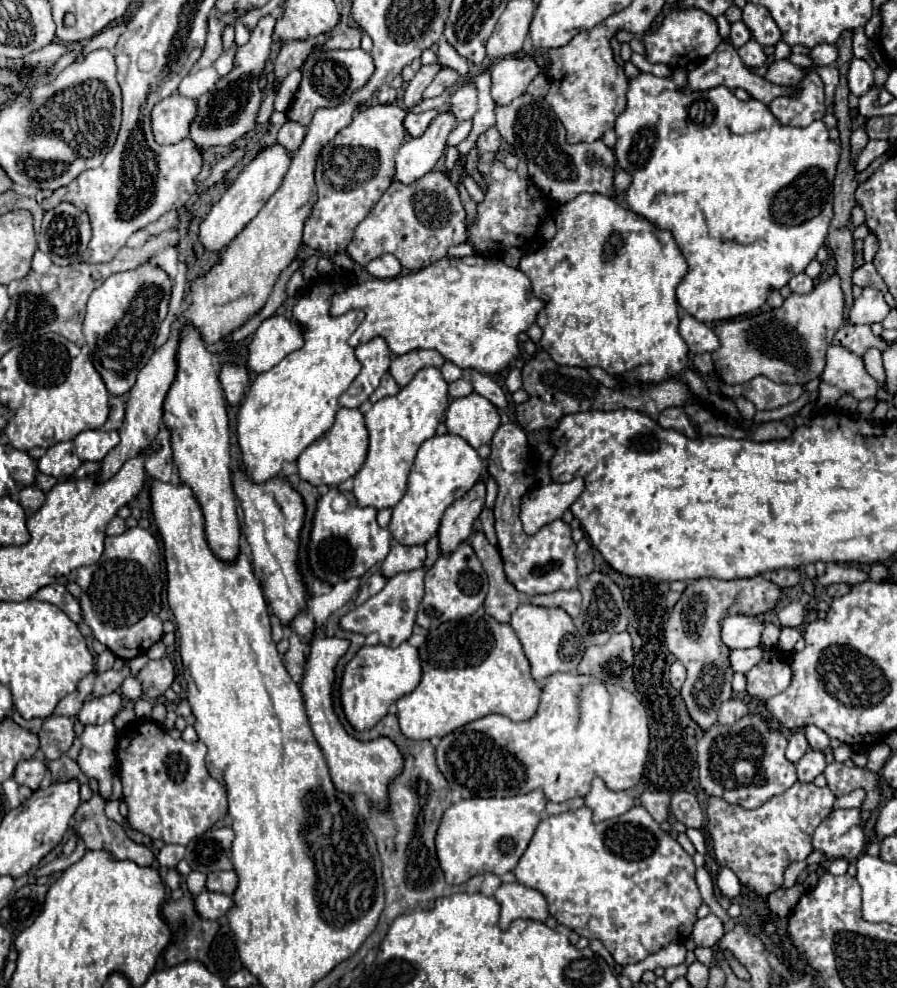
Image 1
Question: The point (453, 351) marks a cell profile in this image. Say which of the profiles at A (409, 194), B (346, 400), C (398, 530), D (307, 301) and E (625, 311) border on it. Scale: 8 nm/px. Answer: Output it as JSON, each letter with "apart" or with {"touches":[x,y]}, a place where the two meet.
{"A":{"touches":[426,265]},"B":{"touches":[377,337]},"C":"apart","D":{"touches":[345,313]},"E":{"touches":[531,292]}}

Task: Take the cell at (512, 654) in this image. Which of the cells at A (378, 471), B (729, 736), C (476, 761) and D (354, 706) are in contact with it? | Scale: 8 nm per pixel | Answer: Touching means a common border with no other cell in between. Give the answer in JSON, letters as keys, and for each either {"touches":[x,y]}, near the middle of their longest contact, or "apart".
{"A":"apart","B":"apart","C":{"touches":[501,714]},"D":{"touches":[417,683]}}

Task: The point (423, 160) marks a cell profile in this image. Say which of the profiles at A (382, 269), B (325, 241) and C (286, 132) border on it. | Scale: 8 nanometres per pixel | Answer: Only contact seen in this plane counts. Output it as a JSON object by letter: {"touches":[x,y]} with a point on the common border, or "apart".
{"A":"apart","B":{"touches":[394,158]},"C":"apart"}

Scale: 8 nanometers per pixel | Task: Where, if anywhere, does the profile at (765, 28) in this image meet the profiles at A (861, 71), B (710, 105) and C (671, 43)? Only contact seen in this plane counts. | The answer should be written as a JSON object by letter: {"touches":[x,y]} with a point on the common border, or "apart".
{"A":"apart","B":"apart","C":"apart"}

